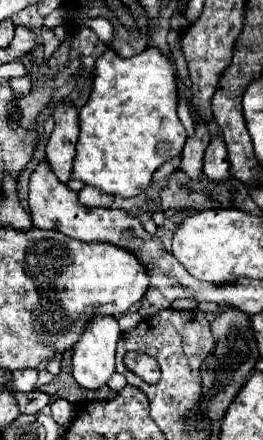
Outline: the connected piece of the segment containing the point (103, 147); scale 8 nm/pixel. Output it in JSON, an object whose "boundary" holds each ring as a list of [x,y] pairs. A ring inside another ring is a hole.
{"boundary":[[[83,18],[87,24],[104,43],[109,43],[109,48],[103,56],[97,58],[95,62],[95,74],[93,74],[93,88],[91,94],[85,102],[85,106],[79,110],[79,142],[77,142],[77,154],[73,162],[73,180],[81,180],[83,184],[95,186],[105,194],[121,196],[121,198],[133,198],[141,192],[151,182],[151,176],[157,168],[161,168],[165,162],[175,158],[185,144],[185,128],[179,122],[177,116],[177,86],[175,86],[175,68],[163,56],[157,48],[147,48],[137,56],[131,58],[121,58],[117,52],[113,52],[111,41],[114,29],[111,23],[105,18],[89,20]]]}

